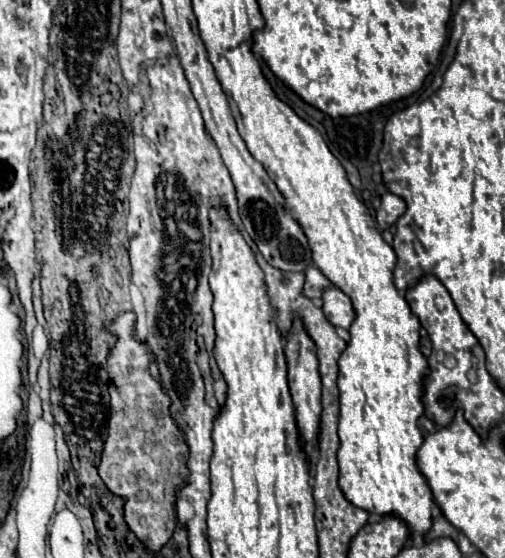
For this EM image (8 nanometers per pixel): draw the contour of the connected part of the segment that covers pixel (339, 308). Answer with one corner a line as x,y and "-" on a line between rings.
328,287
322,293
322,301
324,301
324,315
326,319
334,325
334,327
344,327
348,329
354,321
354,309
350,299
338,289
338,287

